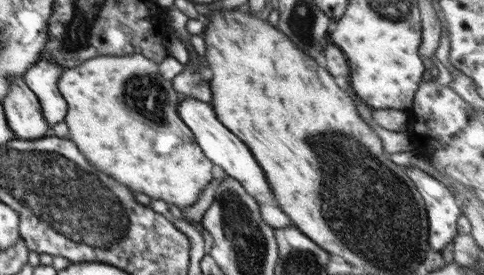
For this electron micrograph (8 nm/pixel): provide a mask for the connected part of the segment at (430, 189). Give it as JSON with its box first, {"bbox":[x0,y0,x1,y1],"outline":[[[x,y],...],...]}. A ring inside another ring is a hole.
{"bbox":[405,167,462,251],"outline":[[[408,167],[405,172],[424,200],[429,222],[429,246],[434,251],[442,251],[453,242],[458,233],[457,223],[462,219],[456,196],[442,182],[417,167]]]}

